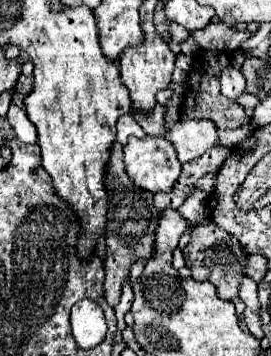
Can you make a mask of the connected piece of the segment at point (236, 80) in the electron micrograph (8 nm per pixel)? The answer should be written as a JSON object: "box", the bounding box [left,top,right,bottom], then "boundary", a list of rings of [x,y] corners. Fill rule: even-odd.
{"box":[220,68,246,102],"boundary":[[[226,68],[222,72],[220,82],[222,82],[222,94],[232,102],[236,102],[238,96],[242,96],[246,92],[246,78],[236,68]]]}

